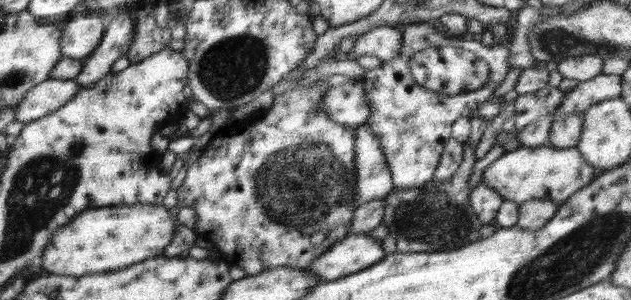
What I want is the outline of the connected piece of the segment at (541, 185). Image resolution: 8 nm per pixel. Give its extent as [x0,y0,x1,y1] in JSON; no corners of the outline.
[482,145,599,206]

